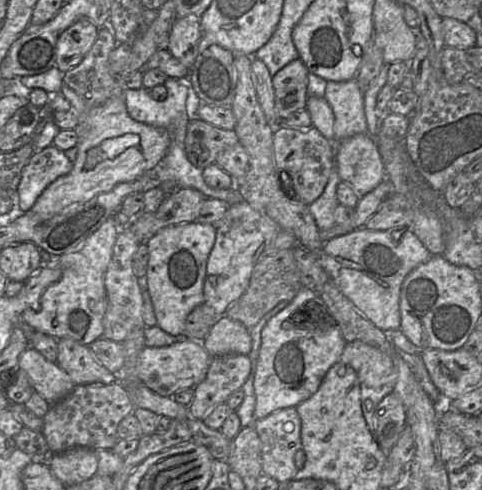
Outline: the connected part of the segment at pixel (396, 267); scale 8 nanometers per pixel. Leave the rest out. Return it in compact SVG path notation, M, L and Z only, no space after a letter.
M361 227L325 242L320 261L340 291L367 319L385 332L401 327L400 294L404 279L432 256L410 228L406 228L401 239L395 241L388 230Z

